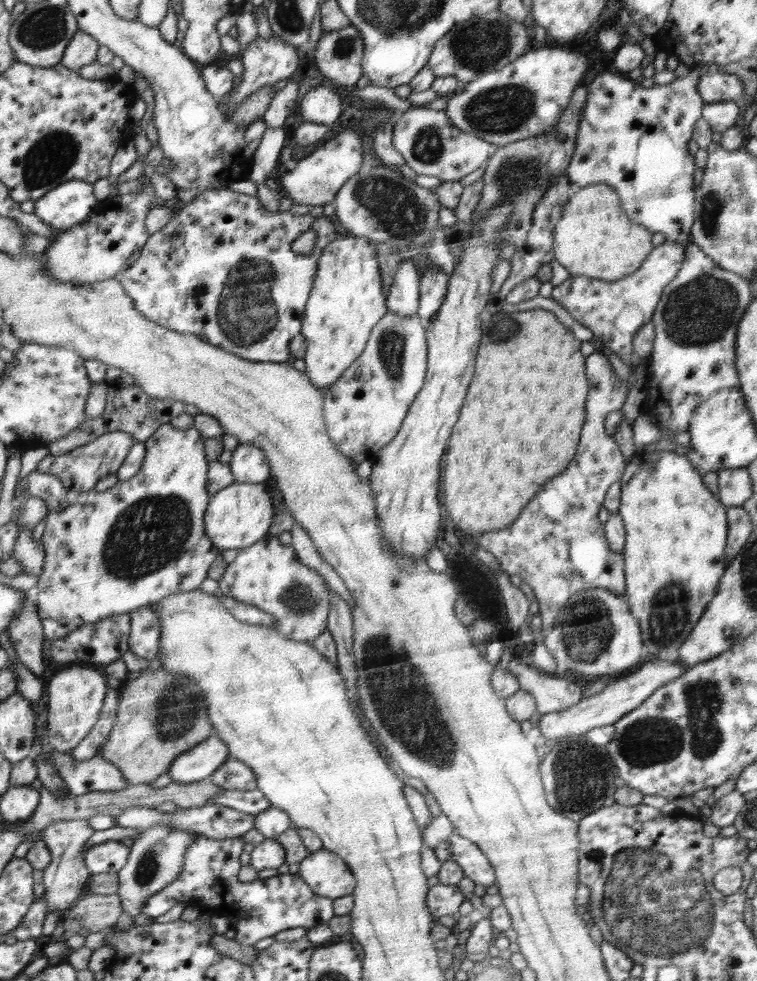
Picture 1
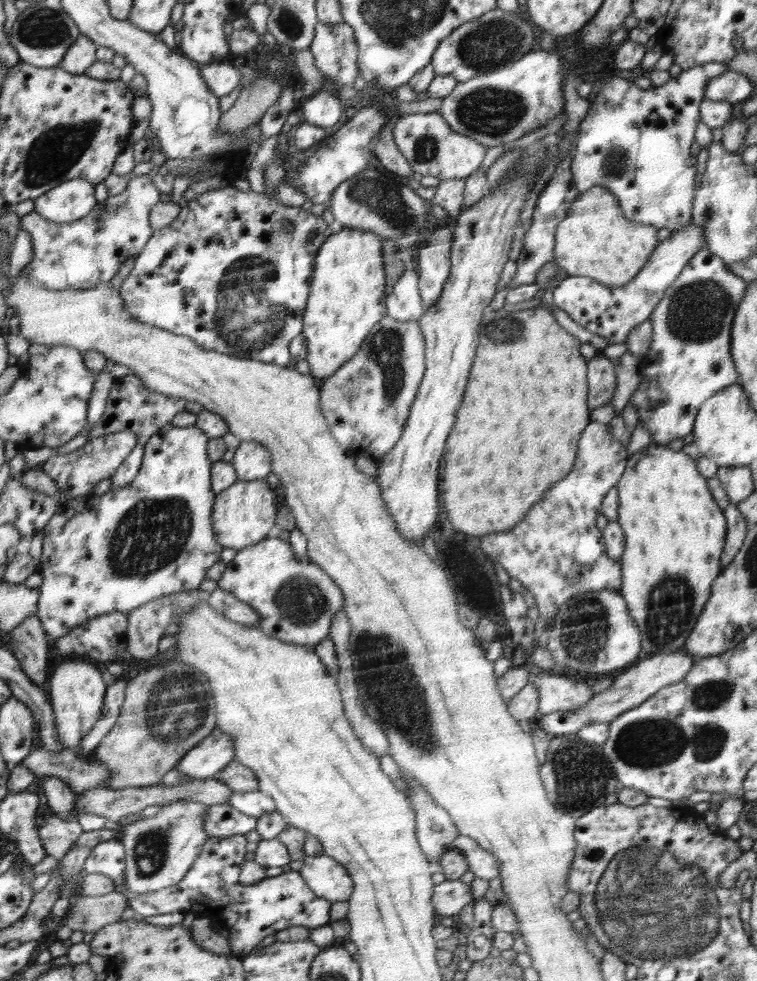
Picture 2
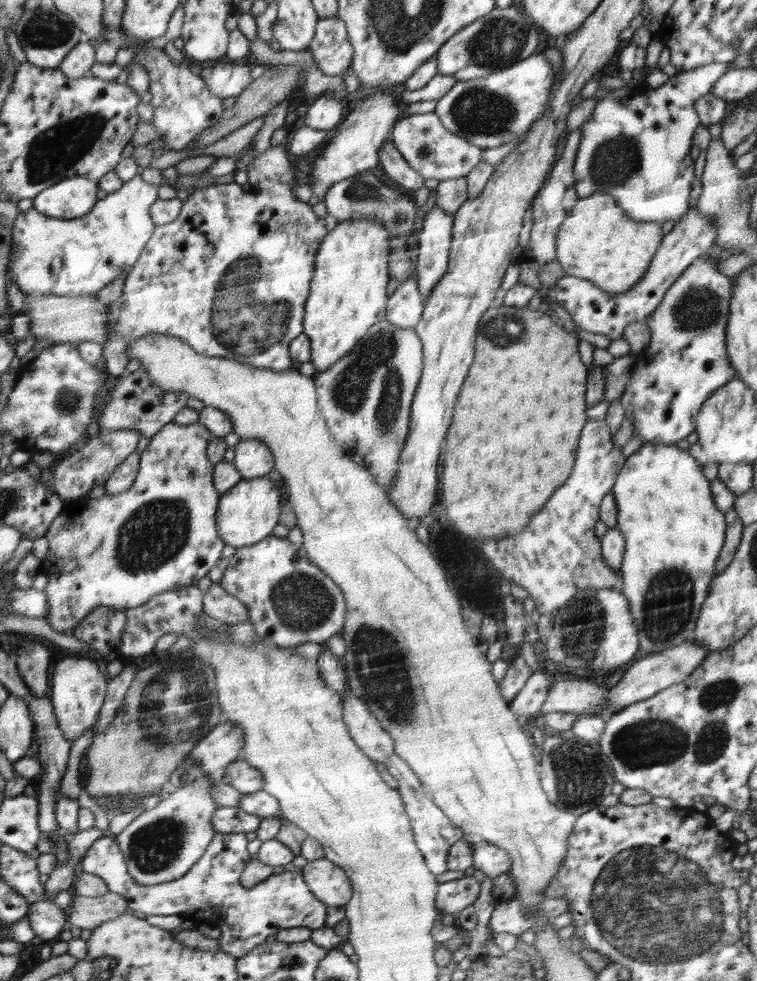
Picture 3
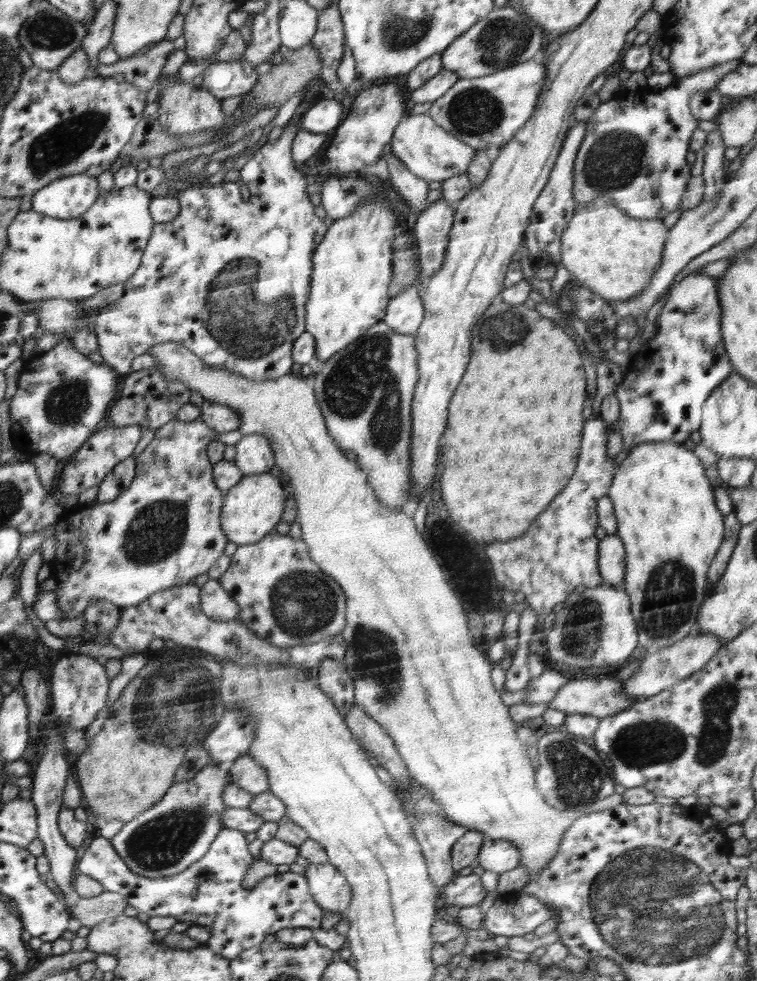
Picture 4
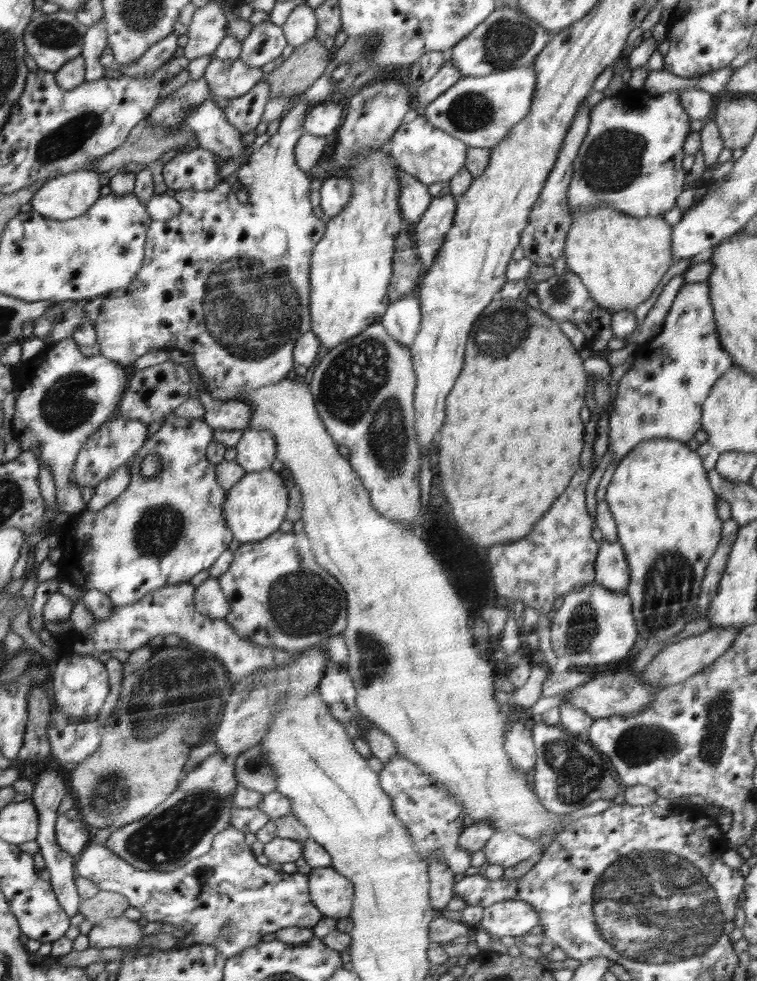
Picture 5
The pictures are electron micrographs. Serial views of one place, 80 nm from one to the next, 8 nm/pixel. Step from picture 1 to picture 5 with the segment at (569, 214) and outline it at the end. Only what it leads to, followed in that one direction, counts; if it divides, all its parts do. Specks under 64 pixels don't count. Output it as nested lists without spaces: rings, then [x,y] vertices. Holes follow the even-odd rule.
[[[602,205],[588,214],[579,213],[571,222],[564,242],[563,256],[568,268],[580,277],[588,289],[590,298],[601,308],[634,311],[652,296],[662,276],[672,262],[673,226],[668,226],[661,217],[635,217],[620,212],[609,205]]]

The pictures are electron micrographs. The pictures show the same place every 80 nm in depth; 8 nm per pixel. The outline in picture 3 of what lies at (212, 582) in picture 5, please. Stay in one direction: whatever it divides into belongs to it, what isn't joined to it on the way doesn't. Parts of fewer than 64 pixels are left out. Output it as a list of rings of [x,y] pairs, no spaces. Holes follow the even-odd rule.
[[[213,583],[203,598],[203,611],[212,619],[226,624],[240,624],[248,621],[248,608],[234,596]]]

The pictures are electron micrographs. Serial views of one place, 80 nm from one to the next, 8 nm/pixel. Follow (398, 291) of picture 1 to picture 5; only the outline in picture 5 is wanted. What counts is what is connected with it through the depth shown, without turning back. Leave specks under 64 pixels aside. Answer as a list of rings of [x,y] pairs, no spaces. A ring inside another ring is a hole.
[[[417,293],[392,302],[381,323],[393,340],[411,348],[422,327],[422,312]]]

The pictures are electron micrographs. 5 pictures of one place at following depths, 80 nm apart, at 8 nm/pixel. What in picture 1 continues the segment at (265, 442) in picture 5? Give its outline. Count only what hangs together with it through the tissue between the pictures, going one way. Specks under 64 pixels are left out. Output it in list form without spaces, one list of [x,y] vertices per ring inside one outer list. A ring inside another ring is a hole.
[[[239,443],[233,452],[229,465],[236,483],[265,482],[270,476],[271,466],[268,466],[262,449],[248,443]]]

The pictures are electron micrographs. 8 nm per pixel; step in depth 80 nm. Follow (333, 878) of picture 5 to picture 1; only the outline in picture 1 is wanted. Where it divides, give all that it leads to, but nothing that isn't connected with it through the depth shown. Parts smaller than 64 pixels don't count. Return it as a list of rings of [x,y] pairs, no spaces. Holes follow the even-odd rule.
[[[325,848],[311,852],[298,874],[314,894],[332,900],[352,894],[358,882],[343,857]]]

